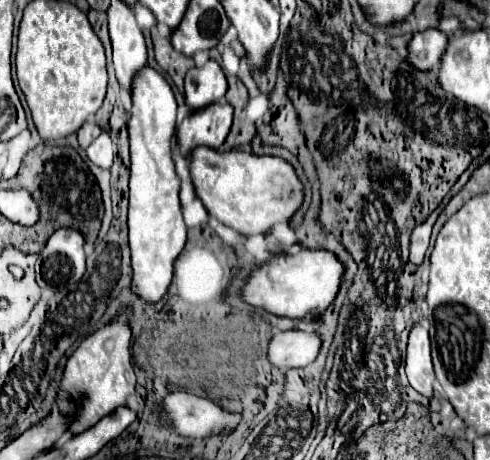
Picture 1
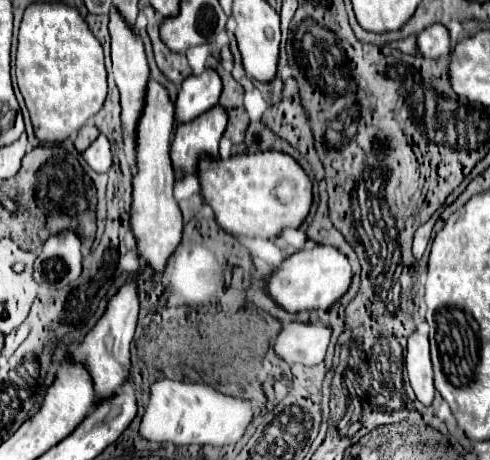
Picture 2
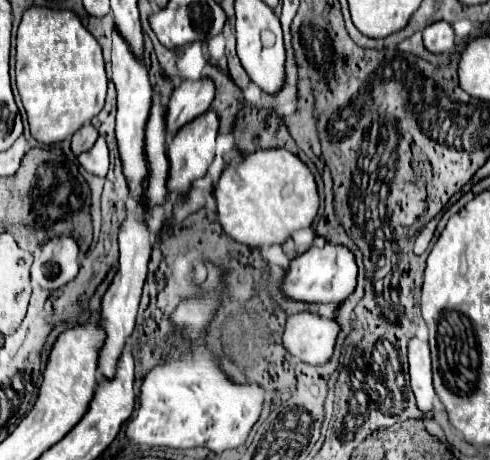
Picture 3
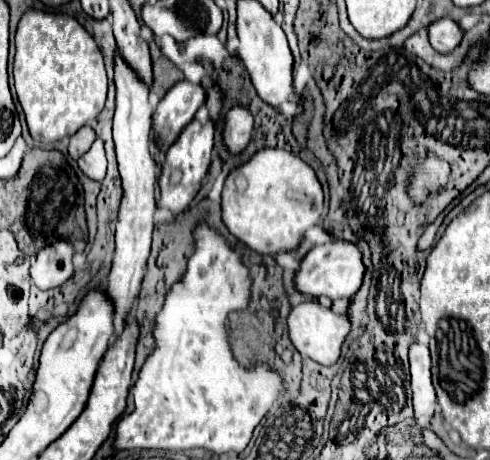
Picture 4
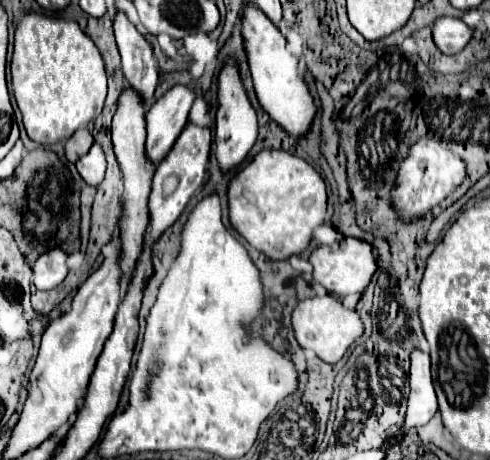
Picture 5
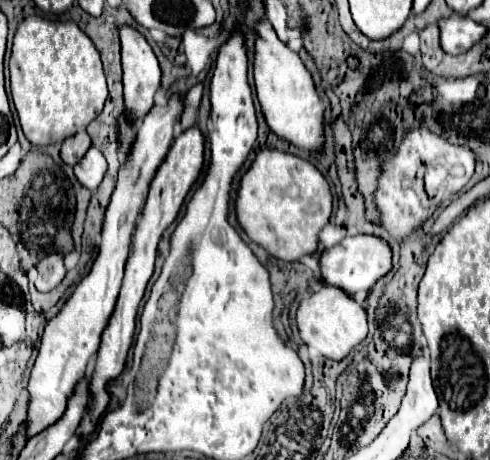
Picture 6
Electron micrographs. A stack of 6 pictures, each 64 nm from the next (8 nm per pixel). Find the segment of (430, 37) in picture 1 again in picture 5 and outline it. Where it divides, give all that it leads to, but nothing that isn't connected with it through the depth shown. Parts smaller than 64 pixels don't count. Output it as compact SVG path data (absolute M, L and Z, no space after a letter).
M438 18L434 22L434 42L444 54L458 54L464 50L464 46L472 40L474 30L464 24L460 18Z

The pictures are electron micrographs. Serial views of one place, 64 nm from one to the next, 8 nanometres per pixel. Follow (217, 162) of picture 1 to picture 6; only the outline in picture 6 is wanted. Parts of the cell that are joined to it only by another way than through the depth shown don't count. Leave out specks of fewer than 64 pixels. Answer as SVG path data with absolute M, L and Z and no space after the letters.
M262 150L242 176L236 216L246 234L264 246L268 254L286 262L298 262L302 256L318 250L320 230L332 216L330 184L308 160L280 150Z

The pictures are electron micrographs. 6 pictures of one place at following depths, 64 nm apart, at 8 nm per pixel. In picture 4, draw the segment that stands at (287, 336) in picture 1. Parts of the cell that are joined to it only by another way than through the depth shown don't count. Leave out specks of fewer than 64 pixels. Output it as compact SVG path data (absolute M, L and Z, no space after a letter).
M306 300L292 308L292 312L288 316L288 332L290 332L290 340L292 340L294 348L302 356L308 356L324 366L332 366L338 362L342 344L346 342L348 334L352 332L352 322L350 322L348 314L336 314L332 310L332 306L326 306L318 300Z

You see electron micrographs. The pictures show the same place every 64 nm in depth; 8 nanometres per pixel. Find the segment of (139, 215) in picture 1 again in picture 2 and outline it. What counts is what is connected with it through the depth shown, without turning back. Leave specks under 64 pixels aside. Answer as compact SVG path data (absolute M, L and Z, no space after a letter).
M150 80L146 90L146 104L142 118L138 122L136 138L136 176L134 176L134 214L130 220L132 232L136 236L140 256L156 272L162 272L168 256L180 242L182 236L182 214L172 196L174 172L170 162L170 132L174 128L174 104L168 98L166 88Z

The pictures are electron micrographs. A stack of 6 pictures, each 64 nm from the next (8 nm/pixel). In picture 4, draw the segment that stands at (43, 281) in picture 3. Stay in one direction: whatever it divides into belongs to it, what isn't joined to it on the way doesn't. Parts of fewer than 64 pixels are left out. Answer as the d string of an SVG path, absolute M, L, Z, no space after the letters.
M66 240L46 246L36 254L30 274L40 290L62 286L72 276L72 246Z

